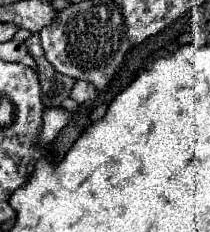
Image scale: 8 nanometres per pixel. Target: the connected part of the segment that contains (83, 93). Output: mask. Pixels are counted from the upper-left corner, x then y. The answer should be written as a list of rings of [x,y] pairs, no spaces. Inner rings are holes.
[[[76,81],[74,87],[72,87],[70,97],[72,97],[74,101],[78,101],[78,103],[86,103],[86,101],[96,99],[96,97],[98,97],[98,91],[96,91],[96,87],[92,87],[92,85],[84,83],[84,81]]]

